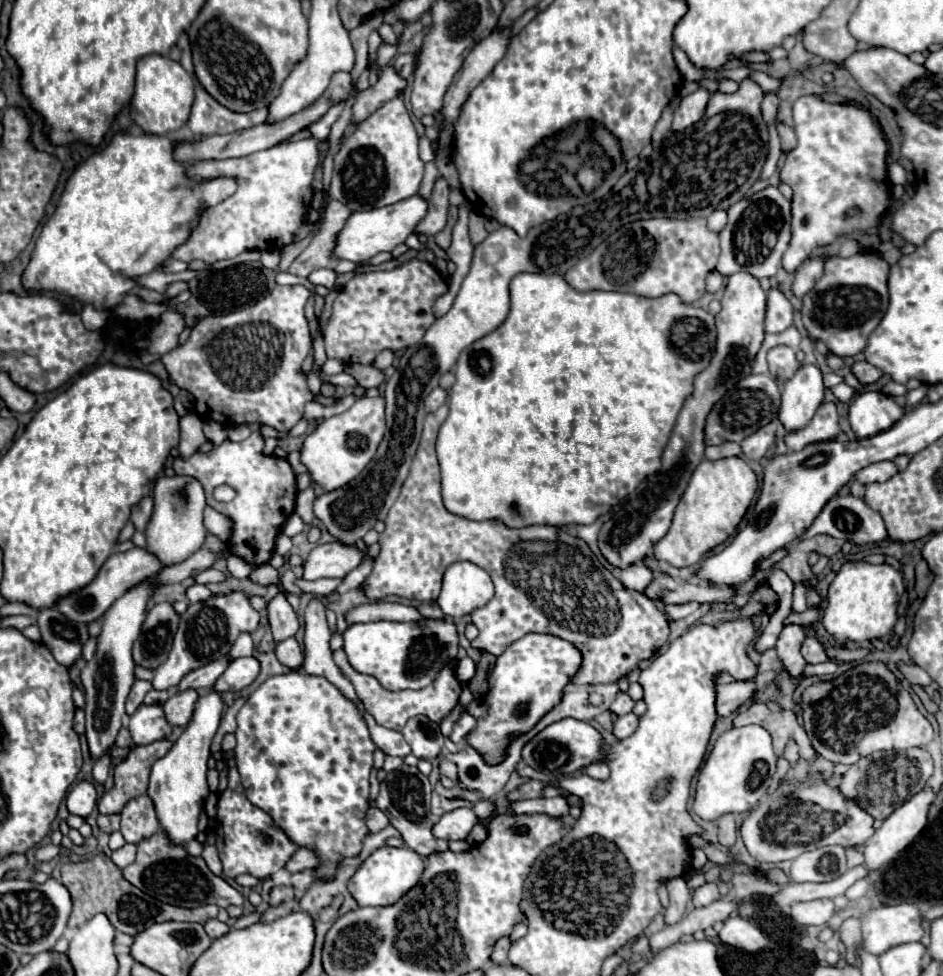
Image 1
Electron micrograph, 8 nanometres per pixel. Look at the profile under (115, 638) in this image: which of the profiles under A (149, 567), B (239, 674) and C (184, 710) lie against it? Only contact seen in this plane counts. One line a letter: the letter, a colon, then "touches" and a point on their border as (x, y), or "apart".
A: touches (122, 595)
B: apart
C: apart

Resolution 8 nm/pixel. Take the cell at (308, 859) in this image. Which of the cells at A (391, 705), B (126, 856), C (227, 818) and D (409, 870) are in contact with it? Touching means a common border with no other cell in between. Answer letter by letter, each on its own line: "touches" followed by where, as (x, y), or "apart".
A: apart
B: apart
C: touches (290, 857)
D: apart

